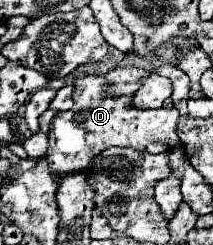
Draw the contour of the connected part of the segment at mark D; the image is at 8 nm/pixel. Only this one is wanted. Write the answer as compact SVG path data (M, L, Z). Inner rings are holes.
M86 75L74 81L74 105L70 111L58 111L50 123L50 147L48 147L48 155L46 159L50 161L50 169L54 169L60 177L68 175L68 173L76 173L88 167L88 163L102 153L108 147L132 147L138 151L146 151L146 153L166 153L170 151L174 145L180 143L178 135L176 135L176 121L178 121L178 111L176 109L156 109L156 111L140 111L132 105L130 97L112 97L106 93L108 81L102 75Z

